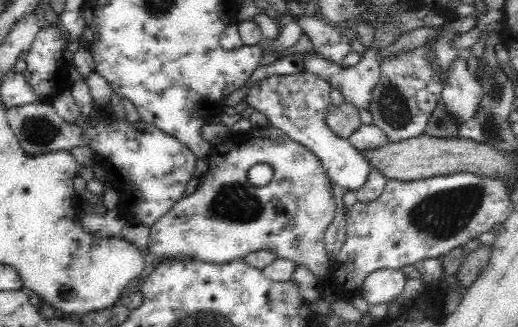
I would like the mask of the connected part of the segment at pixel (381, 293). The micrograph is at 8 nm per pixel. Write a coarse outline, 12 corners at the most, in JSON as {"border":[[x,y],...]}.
{"border":[[401,269],[375,270],[361,296],[371,305],[392,302],[407,280]]}

